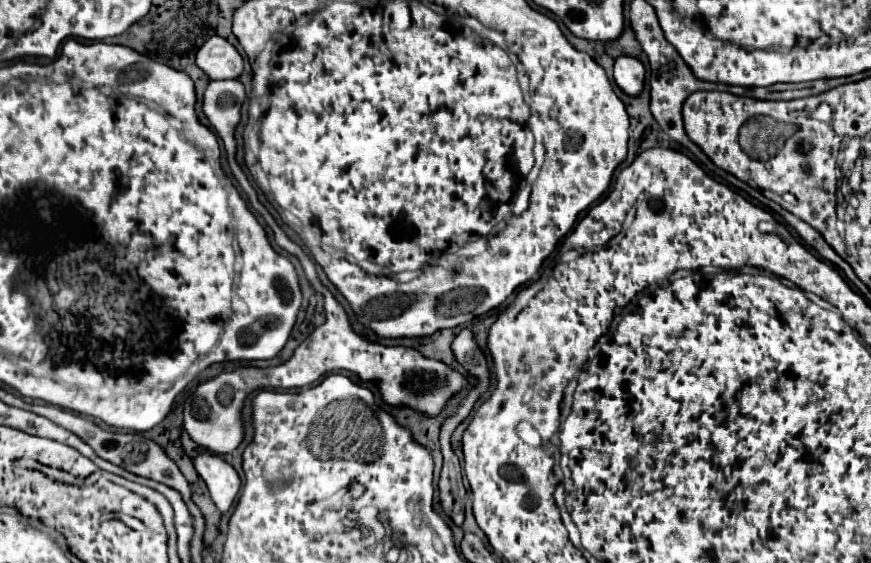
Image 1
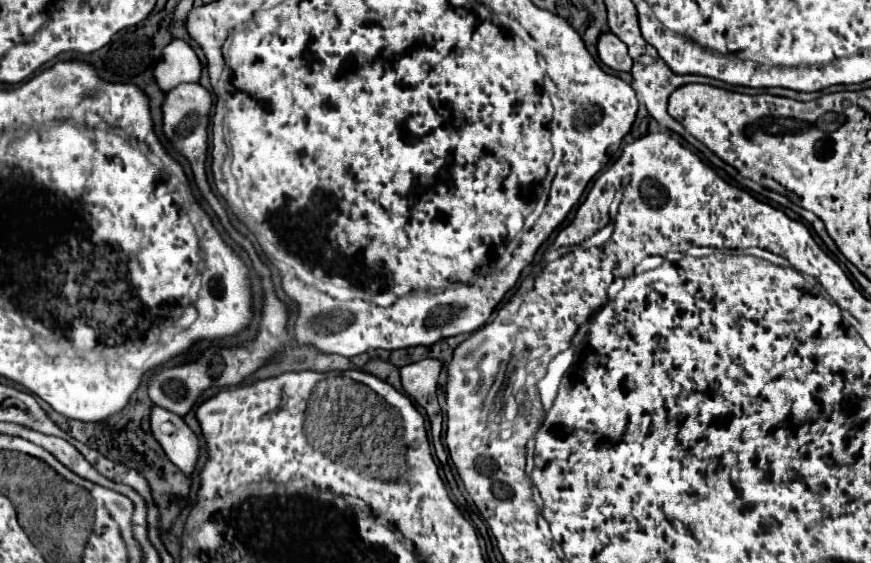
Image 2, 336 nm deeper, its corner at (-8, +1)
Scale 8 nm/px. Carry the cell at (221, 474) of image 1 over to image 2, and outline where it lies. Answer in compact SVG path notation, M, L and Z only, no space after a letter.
M153 407L151 431L155 433L155 439L165 449L167 457L185 475L193 475L201 453L201 443L199 437L189 429L189 425L179 415L163 407Z

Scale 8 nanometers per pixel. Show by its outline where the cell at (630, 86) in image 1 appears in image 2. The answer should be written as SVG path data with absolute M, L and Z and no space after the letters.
M613 33L601 35L597 49L599 49L599 59L613 71L631 71L633 61L627 53L627 45L619 41L619 37L615 37Z

